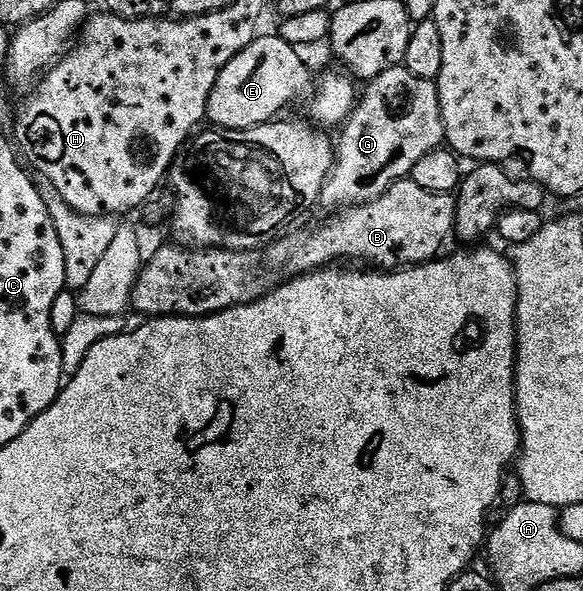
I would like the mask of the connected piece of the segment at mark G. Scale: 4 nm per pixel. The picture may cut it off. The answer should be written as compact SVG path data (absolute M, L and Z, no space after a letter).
M404 66L392 68L383 74L379 74L373 80L368 81L364 85L365 93L360 93L359 99L356 101L355 107L352 109L351 115L345 121L340 129L341 137L336 137L335 140L335 155L333 157L333 168L329 172L329 177L325 180L325 185L319 197L320 207L337 208L333 210L344 210L353 208L356 204L366 204L375 198L379 198L390 186L397 180L404 180L412 173L415 162L419 162L419 158L423 158L427 154L431 154L437 148L442 147L446 143L445 127L443 126L443 114L439 106L439 94L437 93L437 85L434 81L424 80L423 78L415 78L415 74L411 74Z

